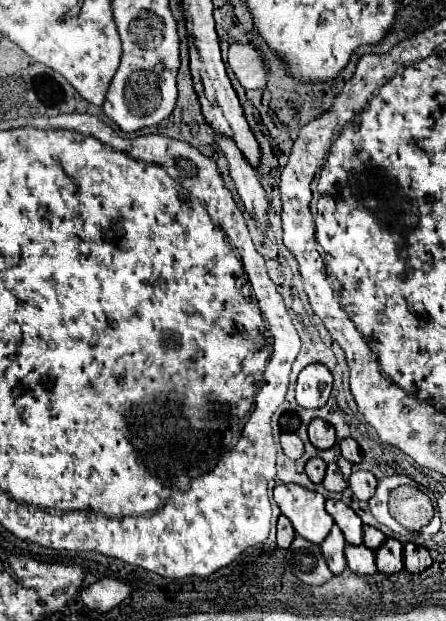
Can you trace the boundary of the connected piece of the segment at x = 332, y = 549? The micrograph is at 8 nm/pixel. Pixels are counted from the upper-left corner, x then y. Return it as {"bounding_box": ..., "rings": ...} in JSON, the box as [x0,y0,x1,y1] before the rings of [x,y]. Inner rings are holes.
{"bounding_box":[321,525,347,575],"rings":[[[333,525],[331,533],[327,535],[327,539],[321,543],[321,551],[323,557],[329,565],[329,569],[339,575],[347,565],[345,565],[345,555],[343,555],[343,547],[345,547],[345,537],[341,533],[341,529],[337,525]]]}

